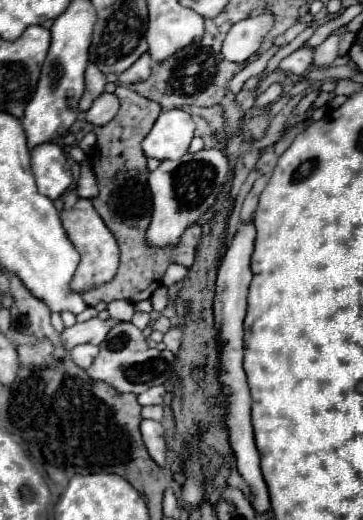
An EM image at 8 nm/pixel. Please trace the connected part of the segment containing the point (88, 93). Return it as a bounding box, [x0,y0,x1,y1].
[80,64,106,110]

